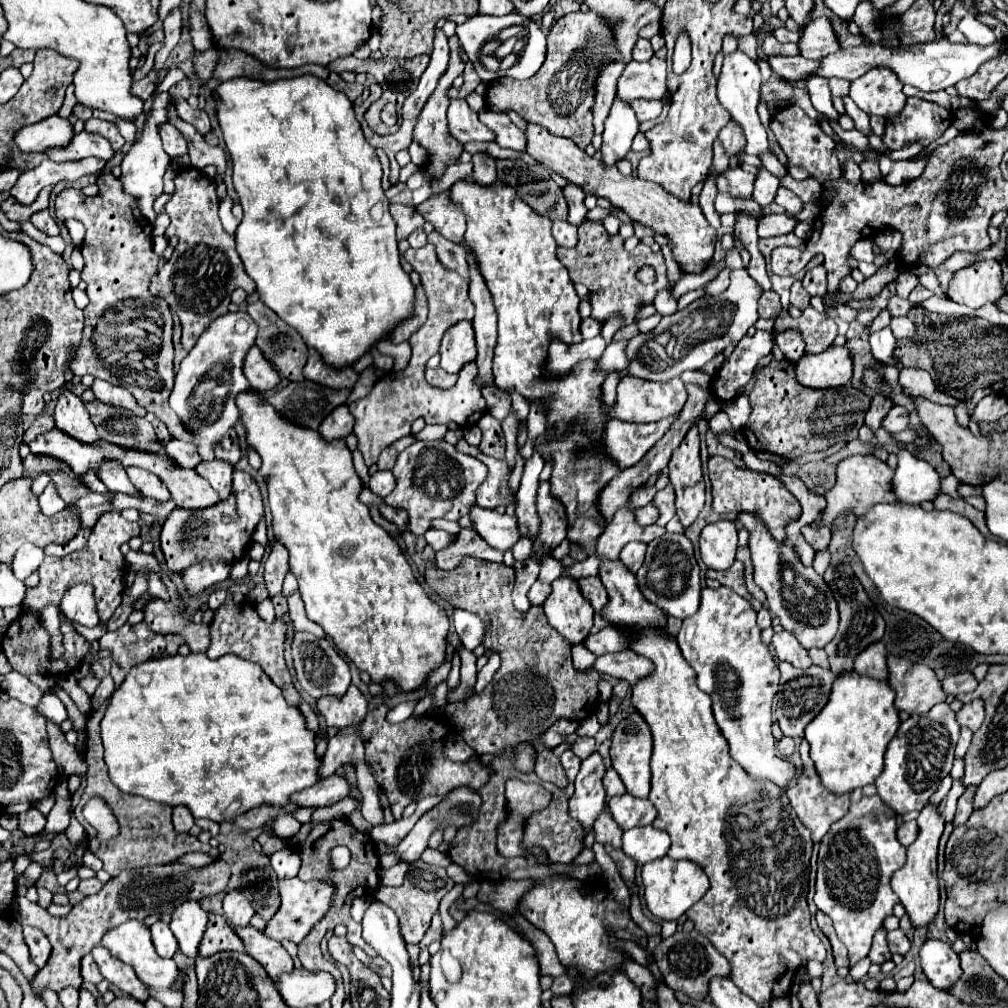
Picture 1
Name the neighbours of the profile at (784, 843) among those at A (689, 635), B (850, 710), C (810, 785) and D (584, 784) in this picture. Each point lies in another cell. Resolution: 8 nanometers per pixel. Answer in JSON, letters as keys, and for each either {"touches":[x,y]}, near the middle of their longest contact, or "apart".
{"A":{"touches":[718,725]},"B":"apart","C":{"touches":[798,817]},"D":"apart"}

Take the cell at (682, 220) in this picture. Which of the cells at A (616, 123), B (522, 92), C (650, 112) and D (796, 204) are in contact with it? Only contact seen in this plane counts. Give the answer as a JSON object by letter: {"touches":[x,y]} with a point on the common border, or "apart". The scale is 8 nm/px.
{"A":{"touches":[606,166]},"B":{"touches":[556,134]},"C":"apart","D":"apart"}

